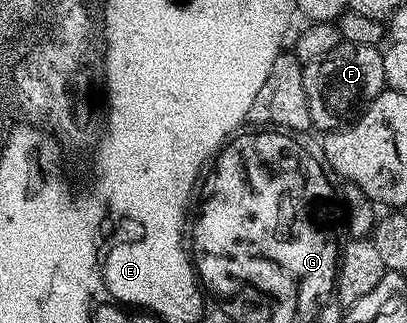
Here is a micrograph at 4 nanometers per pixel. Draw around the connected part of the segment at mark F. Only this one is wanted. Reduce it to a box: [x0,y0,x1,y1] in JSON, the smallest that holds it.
[303,41,387,133]

